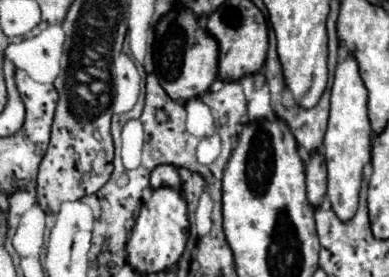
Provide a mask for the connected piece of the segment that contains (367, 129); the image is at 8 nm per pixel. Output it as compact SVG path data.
M347 54L347 58L339 62L335 72L335 82L331 88L331 114L329 114L329 124L327 124L327 132L323 140L323 152L325 152L327 172L329 172L327 196L331 200L333 212L341 220L353 218L357 210L363 166L365 162L371 160L373 130L367 116L367 102L369 102L369 92L361 80L357 60L353 58L353 54Z

